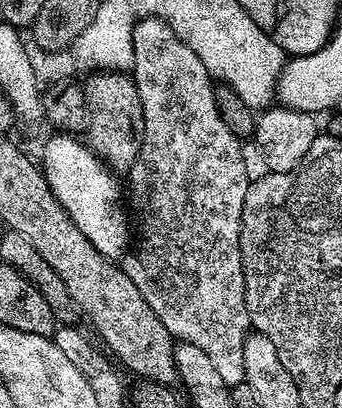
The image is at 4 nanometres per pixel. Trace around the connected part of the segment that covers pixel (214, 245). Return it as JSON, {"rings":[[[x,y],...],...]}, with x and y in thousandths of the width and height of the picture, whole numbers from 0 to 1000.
{"rings":[[[412,42],[386,78],[386,113],[392,115],[392,145],[380,186],[398,201],[404,233],[415,243],[421,338],[404,390],[392,400],[383,424],[371,426],[368,453],[374,444],[377,458],[386,461],[386,493],[398,500],[401,517],[409,520],[409,593],[401,600],[395,593],[392,608],[360,632],[357,657],[380,674],[392,703],[404,703],[404,713],[415,713],[415,733],[427,733],[427,743],[439,743],[450,772],[462,772],[462,782],[474,782],[485,811],[497,811],[518,838],[591,850],[591,860],[602,860],[602,870],[614,870],[614,890],[626,890],[637,919],[649,919],[649,929],[675,949],[716,934],[708,850],[716,826],[731,814],[708,625],[702,623],[702,539],[719,468],[731,451],[719,429],[719,400],[708,400],[708,346],[705,338],[684,333],[673,311],[661,311],[661,301],[649,301],[649,282],[637,282],[626,199],[608,186],[591,145],[579,145],[579,135],[567,135],[567,125],[556,125],[550,108],[471,42]]]}

